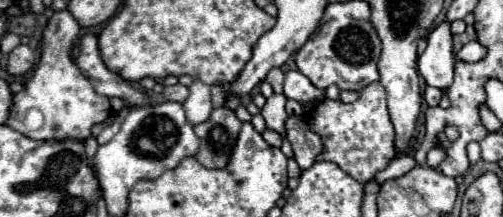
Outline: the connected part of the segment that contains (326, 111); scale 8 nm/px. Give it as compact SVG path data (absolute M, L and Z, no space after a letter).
M378 81L364 87L362 95L354 103L330 99L318 103L316 109L308 113L308 125L322 139L322 151L316 157L316 163L318 161L336 163L342 171L346 171L360 183L366 183L378 171L384 171L392 157L396 155L394 129L386 109L386 91Z

